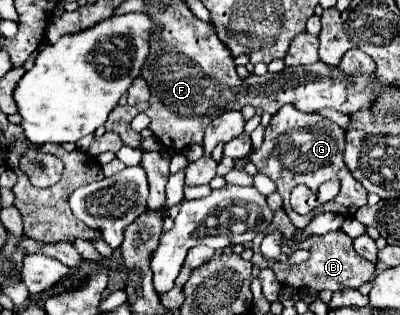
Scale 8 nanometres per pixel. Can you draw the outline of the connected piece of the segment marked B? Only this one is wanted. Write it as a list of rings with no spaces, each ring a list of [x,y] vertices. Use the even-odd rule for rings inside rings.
[[[337,230],[337,232],[331,232],[331,234],[325,234],[325,236],[315,236],[315,238],[305,238],[301,244],[297,244],[297,248],[305,248],[311,252],[311,258],[301,262],[301,264],[283,264],[283,262],[271,262],[267,258],[263,258],[263,254],[259,252],[259,246],[261,246],[261,240],[263,240],[265,234],[257,234],[255,240],[253,240],[253,266],[259,266],[259,268],[273,268],[275,274],[277,274],[277,280],[281,284],[287,284],[287,286],[293,286],[297,290],[301,288],[313,288],[313,290],[345,290],[345,288],[359,288],[361,284],[373,280],[375,276],[375,266],[371,262],[365,262],[363,258],[359,258],[359,254],[355,252],[353,248],[353,240],[343,232],[343,230]]]

